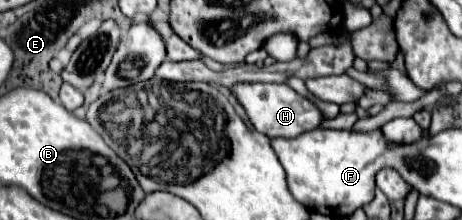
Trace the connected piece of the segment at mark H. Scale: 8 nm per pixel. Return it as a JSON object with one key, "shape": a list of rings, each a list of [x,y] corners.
{"shape":[[[235,83],[231,87],[235,99],[243,105],[249,121],[253,123],[255,131],[267,137],[297,137],[305,131],[313,131],[321,123],[321,111],[305,97],[295,93],[289,85],[277,83]]]}

